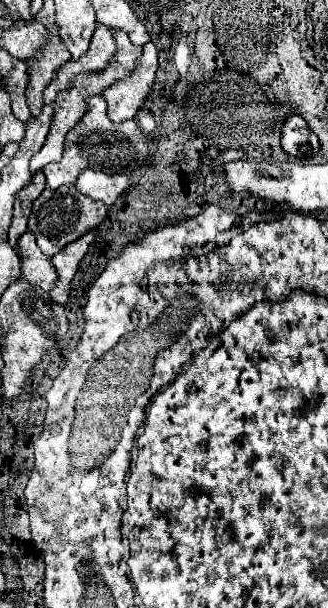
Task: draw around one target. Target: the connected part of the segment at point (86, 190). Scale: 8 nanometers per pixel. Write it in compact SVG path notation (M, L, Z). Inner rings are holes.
M84 170L76 180L76 188L84 196L90 196L92 200L102 200L108 206L112 206L128 186L130 186L129 174L110 176L96 170Z

